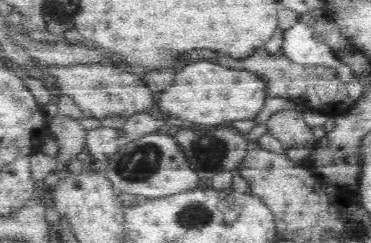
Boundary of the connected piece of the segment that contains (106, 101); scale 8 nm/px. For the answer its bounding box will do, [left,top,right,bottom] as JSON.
[46,62,156,118]

